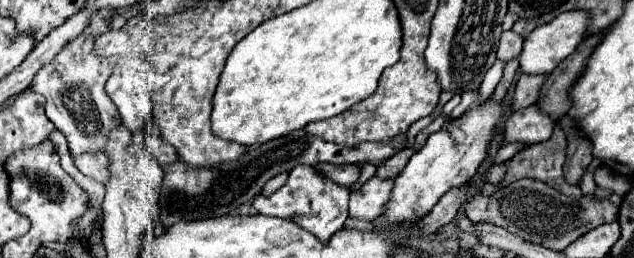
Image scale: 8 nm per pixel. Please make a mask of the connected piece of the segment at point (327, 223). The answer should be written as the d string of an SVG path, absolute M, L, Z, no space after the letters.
M298 166L290 172L288 182L276 190L276 194L272 196L256 196L252 206L266 216L280 216L280 218L288 218L296 224L300 224L302 228L306 228L308 232L312 232L314 236L318 236L320 242L328 242L328 238L338 232L344 226L344 220L348 218L348 198L350 190L346 186L340 186L336 182L332 182L330 178L322 176L320 172L316 172L316 168L312 166Z

